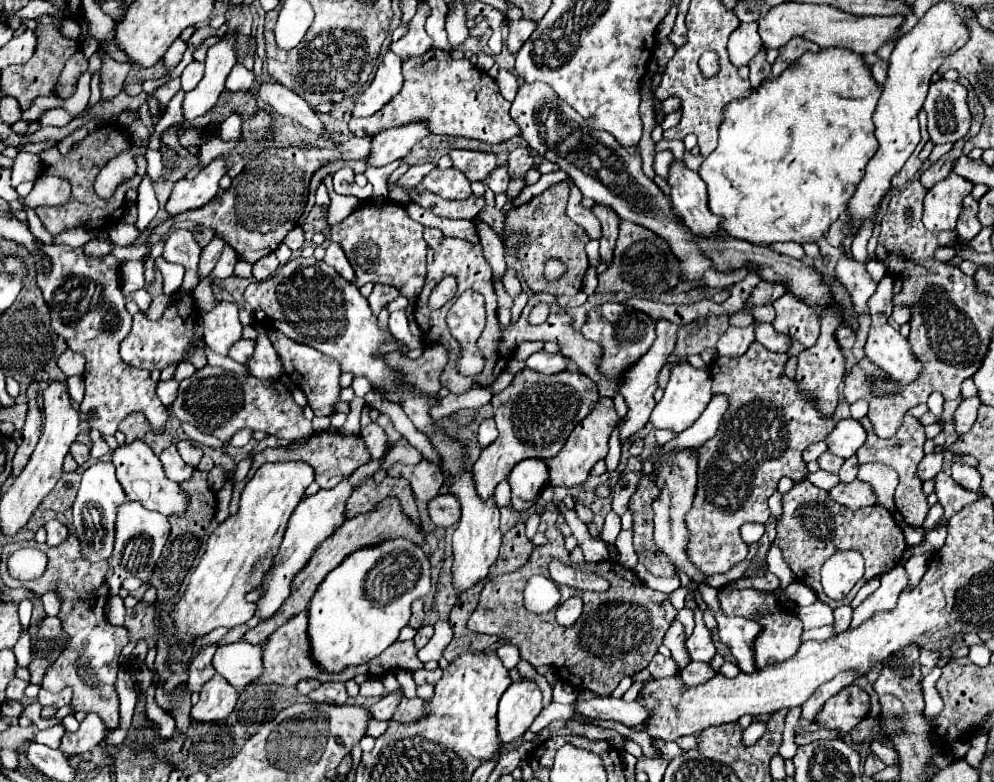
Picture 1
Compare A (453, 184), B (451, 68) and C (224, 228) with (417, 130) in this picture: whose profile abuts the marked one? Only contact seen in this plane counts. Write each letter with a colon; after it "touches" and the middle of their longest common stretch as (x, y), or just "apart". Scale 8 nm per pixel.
A: apart
B: touches (405, 124)
C: touches (371, 147)

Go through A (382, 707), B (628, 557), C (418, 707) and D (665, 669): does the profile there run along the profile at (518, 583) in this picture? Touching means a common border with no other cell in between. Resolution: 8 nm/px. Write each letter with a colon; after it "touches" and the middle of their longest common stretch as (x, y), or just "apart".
A: apart
B: touches (624, 566)
C: apart
D: touches (650, 659)

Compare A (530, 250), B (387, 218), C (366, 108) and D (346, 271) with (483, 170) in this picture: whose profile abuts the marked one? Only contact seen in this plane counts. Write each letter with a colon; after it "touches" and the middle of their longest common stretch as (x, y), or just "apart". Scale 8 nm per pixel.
A: apart
B: apart
C: apart
D: apart

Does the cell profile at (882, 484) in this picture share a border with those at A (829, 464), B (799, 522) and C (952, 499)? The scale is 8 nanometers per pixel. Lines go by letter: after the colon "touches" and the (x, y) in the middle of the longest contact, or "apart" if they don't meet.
A: apart
B: touches (884, 507)
C: apart

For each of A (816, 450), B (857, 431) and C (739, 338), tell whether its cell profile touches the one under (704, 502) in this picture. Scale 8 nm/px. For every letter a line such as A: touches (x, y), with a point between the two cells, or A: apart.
A: touches (806, 448)
B: touches (829, 431)
C: touches (741, 354)

